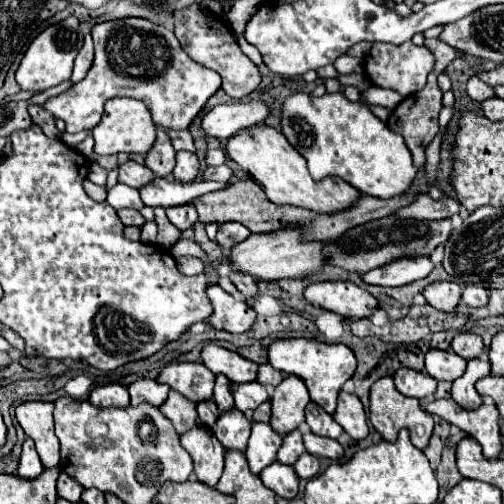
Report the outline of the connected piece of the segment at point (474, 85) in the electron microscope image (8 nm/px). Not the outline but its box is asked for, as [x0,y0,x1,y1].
[466,75,496,101]

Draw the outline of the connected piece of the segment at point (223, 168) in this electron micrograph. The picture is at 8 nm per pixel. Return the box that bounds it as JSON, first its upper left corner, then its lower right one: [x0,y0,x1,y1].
[204,165,234,181]

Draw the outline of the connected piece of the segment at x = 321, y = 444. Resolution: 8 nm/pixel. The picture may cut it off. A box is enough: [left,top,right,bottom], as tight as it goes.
[304,431,344,461]

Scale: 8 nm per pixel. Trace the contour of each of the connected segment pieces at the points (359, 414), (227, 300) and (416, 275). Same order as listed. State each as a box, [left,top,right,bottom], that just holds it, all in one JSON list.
[[334,391,368,441],[208,285,256,333],[362,257,434,287]]

